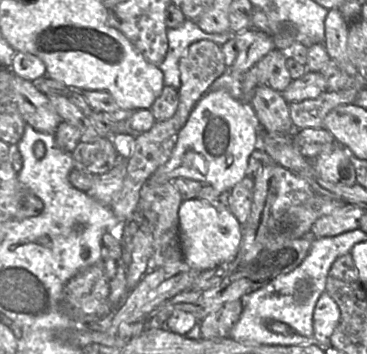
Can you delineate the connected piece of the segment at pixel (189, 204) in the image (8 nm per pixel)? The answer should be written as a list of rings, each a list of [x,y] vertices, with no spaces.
[[[197,198],[189,199],[181,203],[178,217],[184,261],[192,269],[202,272],[235,260],[242,242],[242,225],[229,208],[217,209]]]

